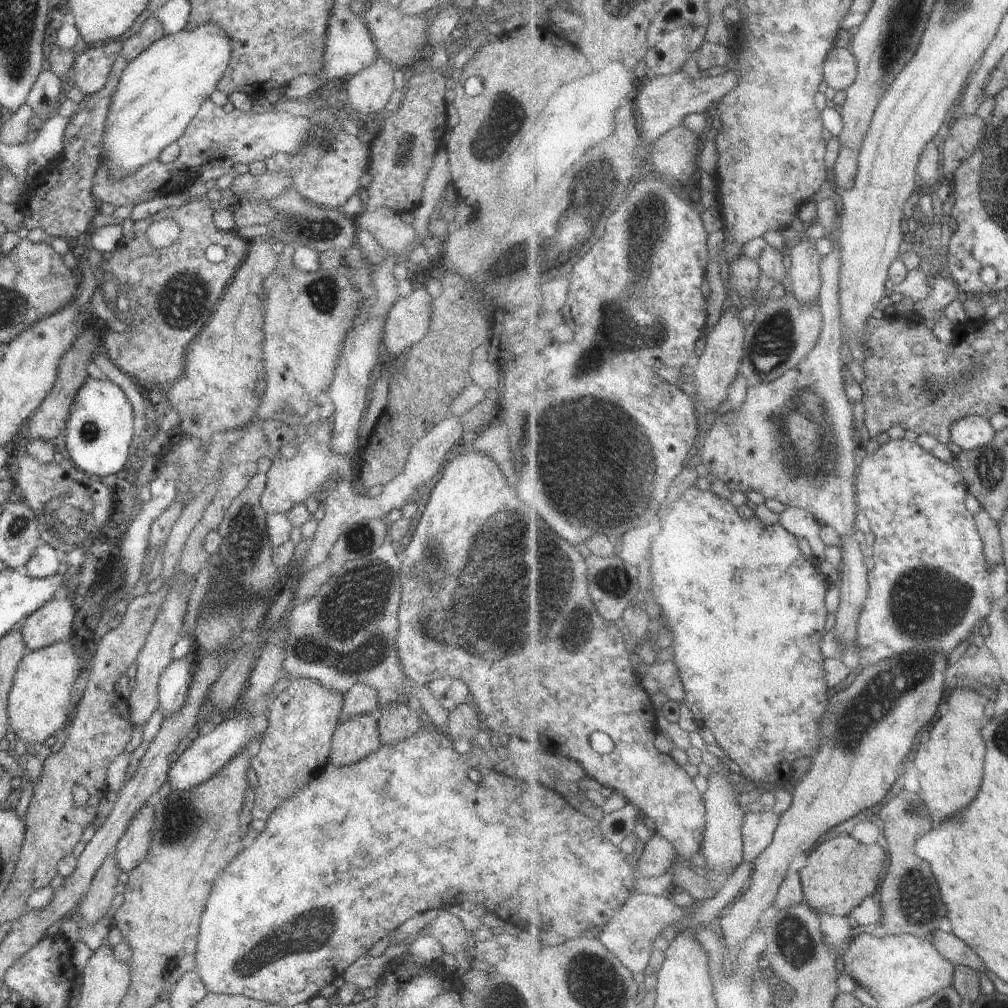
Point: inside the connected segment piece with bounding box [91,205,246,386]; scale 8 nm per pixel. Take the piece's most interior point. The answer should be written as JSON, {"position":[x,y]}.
{"position":[176,288]}

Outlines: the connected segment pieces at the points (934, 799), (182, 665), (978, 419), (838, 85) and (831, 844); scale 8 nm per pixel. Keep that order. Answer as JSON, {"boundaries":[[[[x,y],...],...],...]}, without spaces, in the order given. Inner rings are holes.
{"boundaries":[[[[956,687],[947,700],[948,708],[944,715],[940,717],[937,723],[931,728],[930,740],[922,742],[918,748],[918,758],[916,764],[920,766],[922,772],[922,794],[924,800],[932,812],[932,816],[938,822],[944,822],[948,818],[954,818],[962,814],[980,794],[982,784],[984,784],[984,762],[986,762],[986,737],[984,728],[986,728],[986,699],[976,690]]],[[[186,657],[173,659],[163,670],[158,685],[158,706],[165,718],[176,714],[186,698],[192,682],[192,664]]],[[[980,415],[964,416],[953,426],[953,440],[962,450],[974,451],[986,444],[990,444],[996,438],[996,428],[992,426],[990,419]]],[[[847,47],[836,48],[830,52],[826,61],[826,80],[836,92],[847,91],[859,75],[859,60],[854,51]]],[[[852,836],[831,837],[832,840],[824,840],[824,844],[818,845],[809,854],[809,863],[802,869],[801,876],[806,886],[808,902],[812,904],[814,910],[824,912],[824,914],[842,914],[848,916],[856,906],[860,906],[866,898],[874,896],[880,888],[884,868],[888,868],[888,856],[884,852],[884,847],[876,842],[868,845],[860,844]],[[824,894],[834,894],[834,900],[820,900]]]]}

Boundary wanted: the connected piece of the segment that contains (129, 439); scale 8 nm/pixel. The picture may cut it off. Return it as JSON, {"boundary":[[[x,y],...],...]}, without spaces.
{"boundary":[[[88,376],[84,380],[82,388],[78,388],[78,394],[74,396],[66,424],[67,454],[70,455],[71,461],[86,474],[101,479],[110,474],[118,474],[126,466],[126,462],[130,462],[128,454],[132,454],[132,446],[136,445],[134,442],[136,442],[137,430],[134,426],[132,405],[122,389],[108,378],[98,379]]]}

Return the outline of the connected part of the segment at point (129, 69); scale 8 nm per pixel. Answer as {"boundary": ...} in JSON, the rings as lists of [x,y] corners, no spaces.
{"boundary":[[[208,22],[198,28],[165,34],[128,64],[118,82],[118,90],[112,96],[102,136],[103,152],[100,161],[114,178],[120,180],[122,176],[128,176],[149,162],[158,160],[166,146],[177,142],[202,103],[210,98],[225,76],[231,54],[230,36],[218,24]]]}

